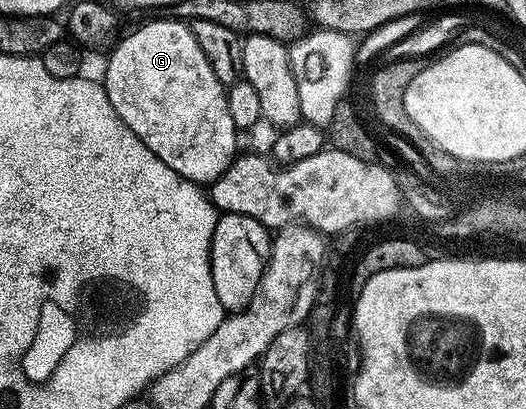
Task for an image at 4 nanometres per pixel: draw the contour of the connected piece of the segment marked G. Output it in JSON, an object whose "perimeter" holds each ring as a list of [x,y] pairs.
{"perimeter":[[[164,20],[139,26],[111,49],[103,84],[119,119],[171,171],[188,181],[212,183],[239,153],[239,130],[227,111],[227,89],[215,79],[192,28],[184,20]]]}

